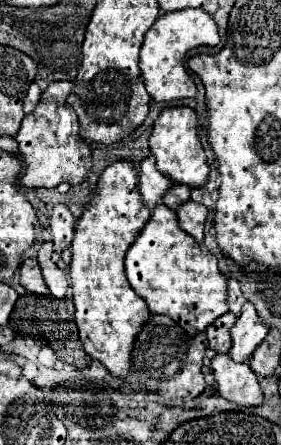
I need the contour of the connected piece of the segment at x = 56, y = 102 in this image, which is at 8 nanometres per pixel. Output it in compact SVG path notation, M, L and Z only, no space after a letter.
M54 81L41 94L30 115L24 115L22 127L16 135L18 153L26 163L20 173L20 185L24 187L58 187L60 183L78 185L90 173L90 147L78 137L78 119L74 109L67 103L74 81Z

